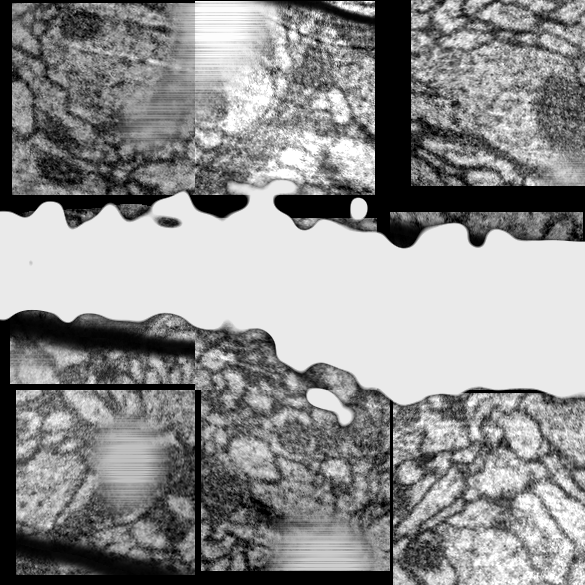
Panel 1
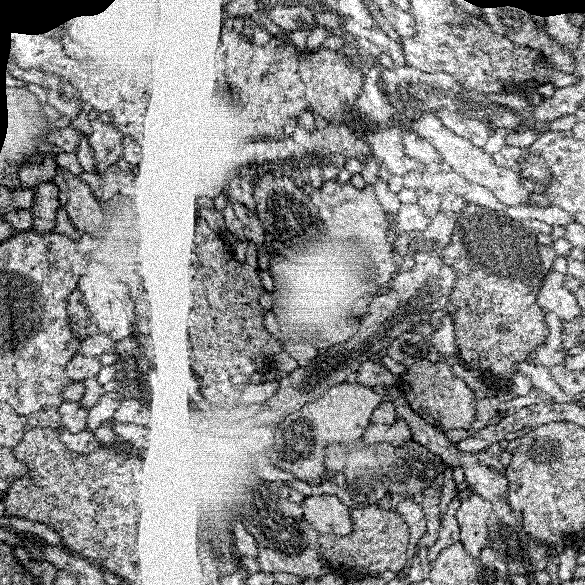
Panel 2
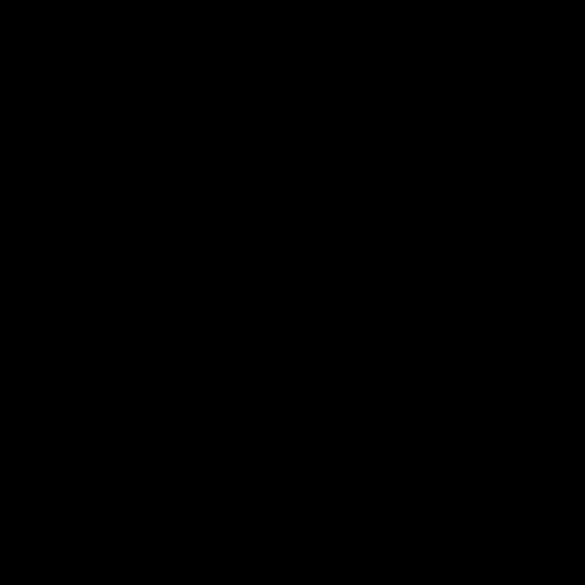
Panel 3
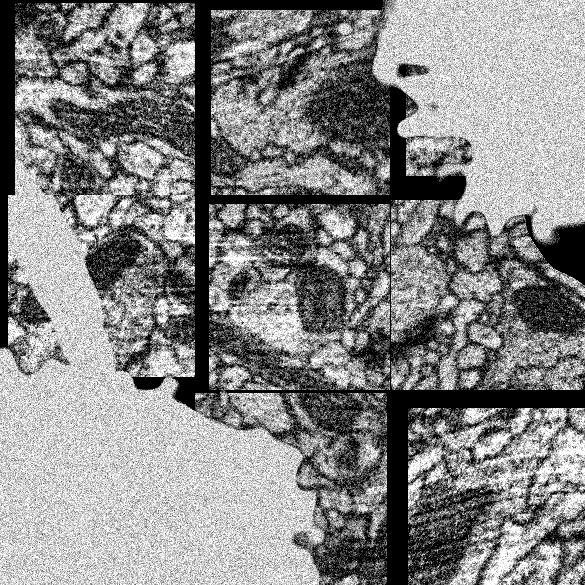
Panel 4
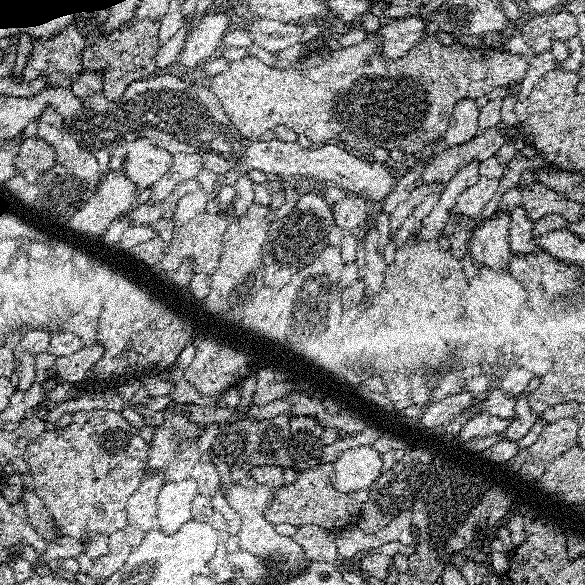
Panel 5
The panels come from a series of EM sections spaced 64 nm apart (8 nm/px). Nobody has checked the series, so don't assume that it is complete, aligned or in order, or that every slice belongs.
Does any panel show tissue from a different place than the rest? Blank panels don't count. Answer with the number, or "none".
none

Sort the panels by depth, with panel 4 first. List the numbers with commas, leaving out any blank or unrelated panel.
4, 5, 1, 2

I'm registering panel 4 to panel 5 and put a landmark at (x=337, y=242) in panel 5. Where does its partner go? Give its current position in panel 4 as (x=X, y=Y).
(x=334, y=247)

